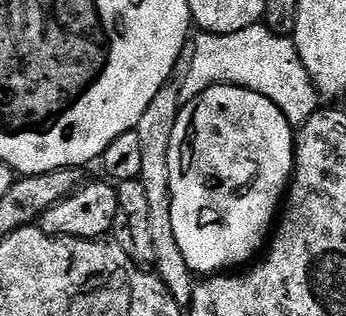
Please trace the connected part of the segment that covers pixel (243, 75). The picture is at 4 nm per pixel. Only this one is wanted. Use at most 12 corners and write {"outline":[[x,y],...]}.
{"outline":[[261,22],[201,32],[182,105],[224,82],[263,94],[287,122],[318,112],[290,37]]}

